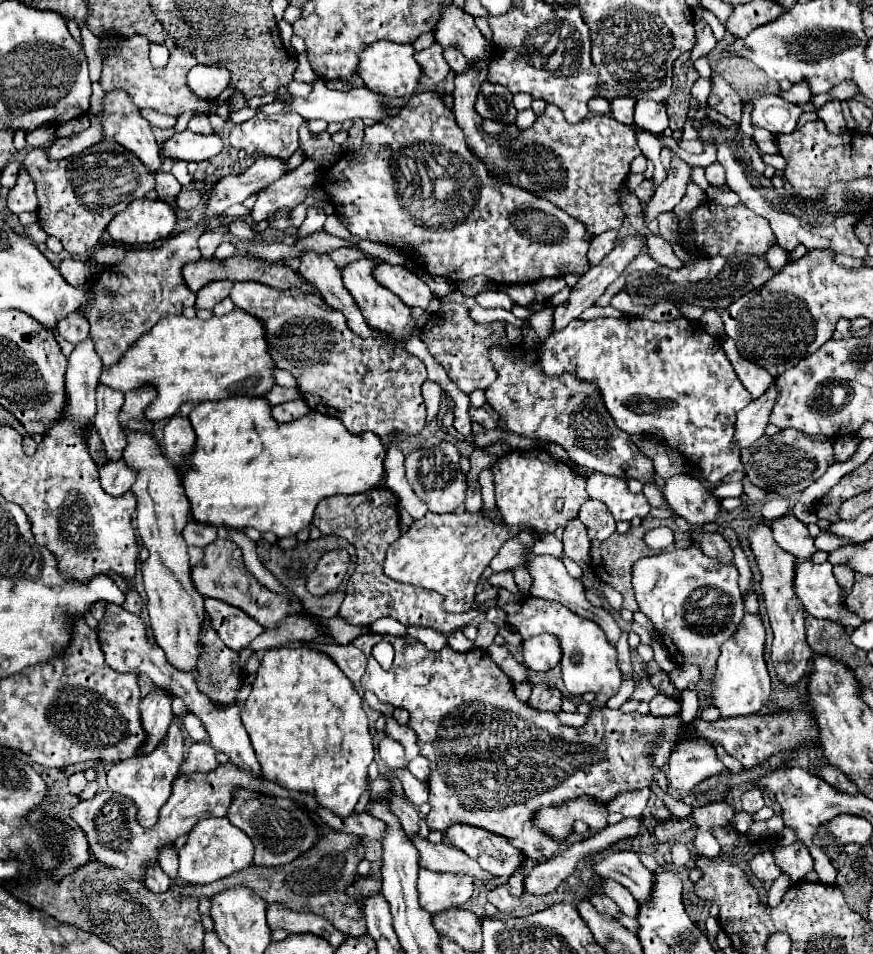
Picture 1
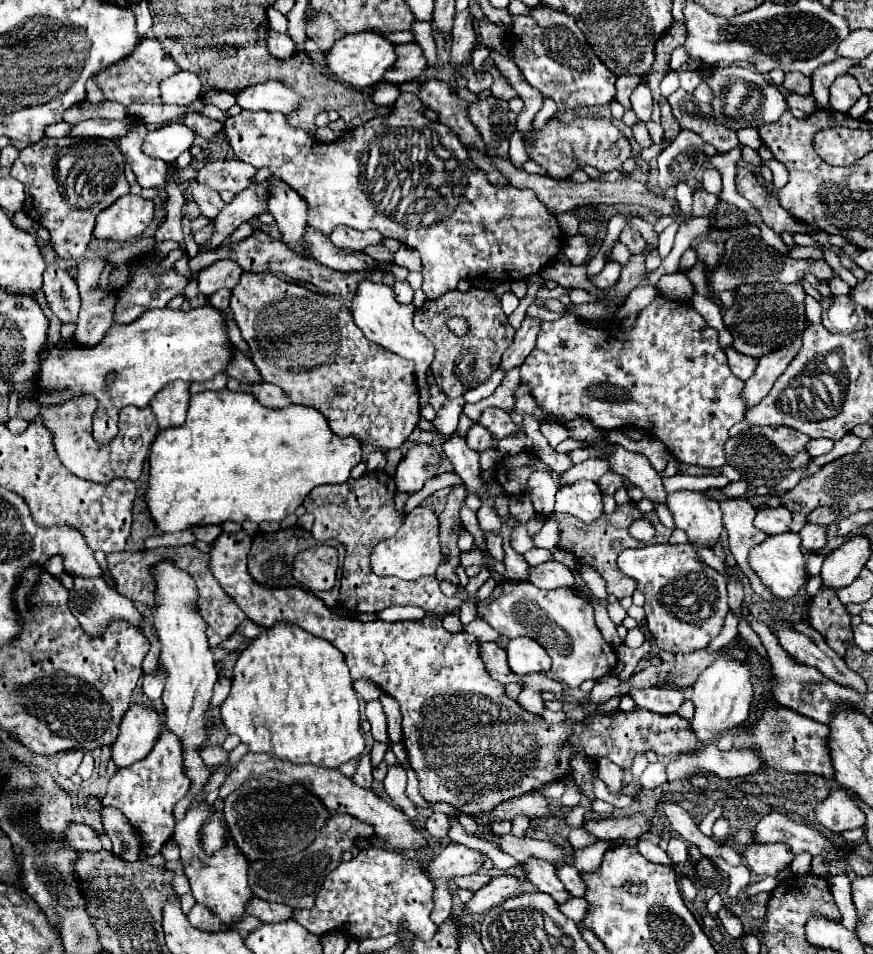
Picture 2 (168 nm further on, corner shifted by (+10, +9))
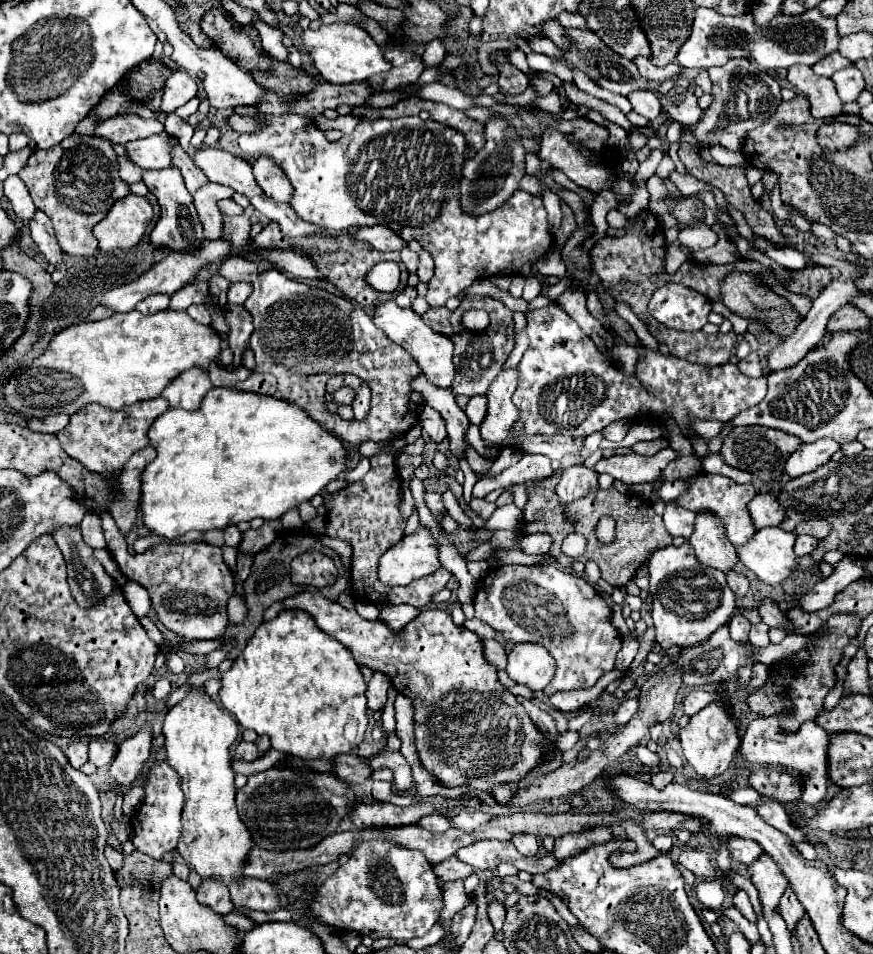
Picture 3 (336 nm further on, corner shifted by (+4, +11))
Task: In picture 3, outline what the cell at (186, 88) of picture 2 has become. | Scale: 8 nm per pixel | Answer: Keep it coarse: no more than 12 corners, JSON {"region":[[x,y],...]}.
{"region":[[176,70],[162,94],[160,110],[174,112],[198,92],[198,82]]}

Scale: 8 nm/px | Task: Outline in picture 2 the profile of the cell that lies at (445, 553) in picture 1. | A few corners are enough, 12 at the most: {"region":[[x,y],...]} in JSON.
{"region":[[414,508],[372,550],[378,576],[416,580],[442,562],[438,516]]}

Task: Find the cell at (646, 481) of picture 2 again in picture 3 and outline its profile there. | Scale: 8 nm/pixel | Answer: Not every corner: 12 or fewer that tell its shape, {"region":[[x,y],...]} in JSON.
{"region":[[676,500],[664,506],[664,524],[672,536],[688,538],[694,512]]}

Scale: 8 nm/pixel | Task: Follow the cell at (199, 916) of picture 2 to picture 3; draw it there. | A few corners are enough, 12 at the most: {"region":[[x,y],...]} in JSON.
{"region":[[204,880],[196,890],[200,904],[220,916],[234,910],[228,888]]}

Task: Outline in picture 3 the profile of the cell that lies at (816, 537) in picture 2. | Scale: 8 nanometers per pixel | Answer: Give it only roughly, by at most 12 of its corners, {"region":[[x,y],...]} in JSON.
{"region":[[804,534],[796,538],[798,556],[812,554],[818,538]]}

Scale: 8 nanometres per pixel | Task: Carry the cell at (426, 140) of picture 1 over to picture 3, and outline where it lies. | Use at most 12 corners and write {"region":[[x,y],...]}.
{"region":[[234,108],[238,144],[326,230],[382,224],[436,262],[430,306],[552,246],[516,190],[462,212],[462,132],[418,116],[326,140]]}

